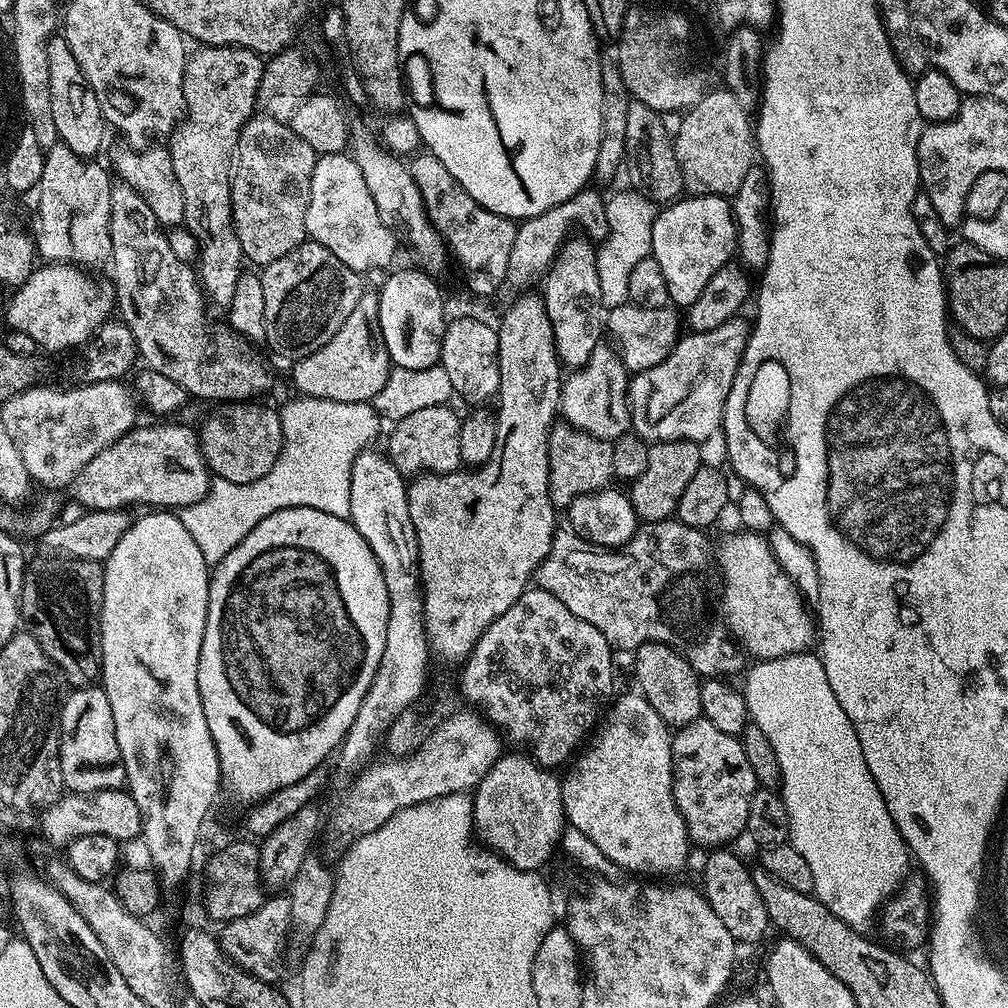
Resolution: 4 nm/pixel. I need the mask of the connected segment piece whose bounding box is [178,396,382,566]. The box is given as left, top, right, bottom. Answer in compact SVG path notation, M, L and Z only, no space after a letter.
M300 396L279 409L280 421L284 423L284 446L274 466L262 478L252 484L235 484L219 478L213 479L208 486L207 496L198 502L179 509L179 518L190 532L198 549L209 566L215 566L270 514L287 508L313 508L326 514L334 514L347 520L350 517L350 470L356 455L365 451L368 444L380 432L382 417L368 402L334 402L319 400L309 396Z

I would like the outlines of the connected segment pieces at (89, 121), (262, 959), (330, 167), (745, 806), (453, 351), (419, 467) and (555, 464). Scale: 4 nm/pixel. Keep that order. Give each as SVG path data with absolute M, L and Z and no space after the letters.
M56 35L48 43L48 61L50 62L50 114L54 114L54 126L59 143L65 144L81 158L92 158L104 144L104 128L106 121L98 98L92 87L86 82L74 54L70 54L70 46L64 41L63 35Z
M287 895L272 896L265 899L257 912L246 914L237 920L227 921L223 925L224 933L219 933L221 948L233 960L241 964L247 972L268 984L276 984L284 972L284 943L288 940L288 930L293 927L291 902Z
M330 152L316 161L310 182L310 202L306 206L306 230L315 243L326 246L338 262L361 274L375 268L387 269L396 256L397 233L389 228L370 198L370 189L358 170L358 162L344 152Z
M703 718L687 724L685 728L675 729L672 738L672 789L676 805L688 827L688 838L693 845L712 844L708 846L724 846L727 840L743 833L748 826L750 798L758 787L754 778L754 770L750 770L750 761L746 758L743 743L737 737L718 730L714 722Z
M460 316L449 319L448 328L442 338L439 365L444 367L457 397L461 396L468 404L484 404L497 395L499 390L499 334L497 329L484 320L475 320L472 316Z
M448 404L429 406L395 421L388 436L386 455L398 471L405 474L424 472L450 473L461 467L459 430L461 417Z
M567 424L562 428L549 434L550 498L556 509L567 510L580 495L607 489L613 483L614 450L611 440L579 432Z

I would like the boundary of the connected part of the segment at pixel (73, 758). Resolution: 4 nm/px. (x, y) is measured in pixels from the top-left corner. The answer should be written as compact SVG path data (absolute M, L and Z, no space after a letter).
M76 686L65 695L64 704L60 708L60 761L66 774L80 772L83 768L108 768L111 764L120 764L114 710L110 710L110 698L106 698L103 687Z

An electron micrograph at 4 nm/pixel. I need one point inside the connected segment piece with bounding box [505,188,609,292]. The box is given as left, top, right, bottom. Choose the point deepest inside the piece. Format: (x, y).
(538, 241)

